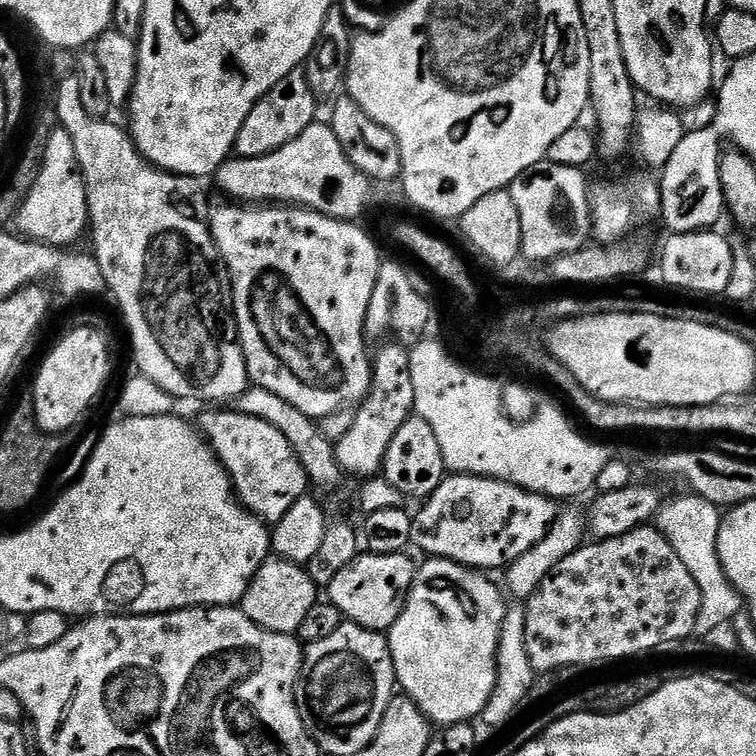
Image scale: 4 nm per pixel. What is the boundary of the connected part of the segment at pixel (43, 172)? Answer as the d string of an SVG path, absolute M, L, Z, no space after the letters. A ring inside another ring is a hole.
M56 126L51 129L48 145L42 151L40 173L33 188L20 204L20 210L14 220L15 226L21 228L29 241L49 246L72 246L89 227L88 199L84 189L84 173L81 172L76 155L74 142L66 130Z

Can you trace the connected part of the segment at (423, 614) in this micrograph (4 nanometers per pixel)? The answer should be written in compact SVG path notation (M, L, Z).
M428 558L416 569L412 589L404 600L400 616L386 635L396 671L399 691L416 703L418 710L436 726L472 722L490 701L496 684L496 653L503 628L505 593L491 580L491 575L468 568L453 560Z

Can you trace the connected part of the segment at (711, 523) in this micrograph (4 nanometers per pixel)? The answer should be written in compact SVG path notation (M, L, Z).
M687 495L663 503L656 515L656 526L673 546L675 553L685 563L698 585L700 602L694 634L705 638L715 627L731 622L740 611L743 611L744 603L740 592L729 582L728 575L721 566L720 555L717 553L721 509L701 496Z

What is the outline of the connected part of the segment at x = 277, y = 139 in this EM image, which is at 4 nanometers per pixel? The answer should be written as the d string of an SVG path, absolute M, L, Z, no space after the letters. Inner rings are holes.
M297 70L286 74L282 82L273 86L267 94L250 110L246 122L242 122L242 130L238 130L238 138L234 149L236 156L258 158L278 150L278 146L286 146L286 142L294 142L306 126L317 123L316 107L318 101L314 90L310 90L310 82Z

